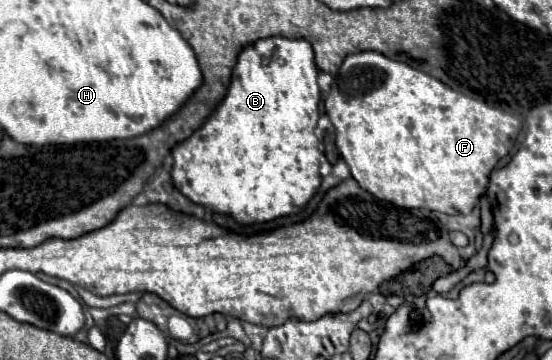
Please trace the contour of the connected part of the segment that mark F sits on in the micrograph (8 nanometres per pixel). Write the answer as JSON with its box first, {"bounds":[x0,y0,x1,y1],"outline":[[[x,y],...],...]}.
{"bounds":[324,51,520,215],"outline":[[[360,51],[360,53],[354,53],[354,55],[348,55],[344,59],[344,63],[340,65],[340,71],[332,83],[332,89],[330,89],[330,95],[326,97],[324,101],[324,107],[326,107],[326,113],[336,129],[336,147],[342,155],[342,159],[348,163],[350,171],[352,171],[352,177],[360,183],[360,187],[372,195],[376,195],[376,199],[380,201],[388,201],[388,203],[394,203],[398,207],[404,207],[404,209],[418,209],[418,207],[424,207],[424,209],[430,211],[438,211],[440,213],[450,213],[452,209],[456,209],[458,213],[462,215],[468,215],[476,201],[480,199],[480,195],[486,193],[486,187],[488,187],[488,175],[490,171],[496,167],[496,163],[506,157],[510,153],[510,149],[514,147],[514,141],[520,133],[520,119],[502,111],[502,109],[496,109],[496,107],[488,107],[484,101],[476,101],[472,97],[466,97],[464,93],[458,93],[458,91],[452,91],[448,85],[444,85],[442,81],[418,71],[418,69],[412,69],[410,65],[406,63],[400,63],[400,61],[392,61],[388,59],[386,55],[378,53],[378,51]]]}

